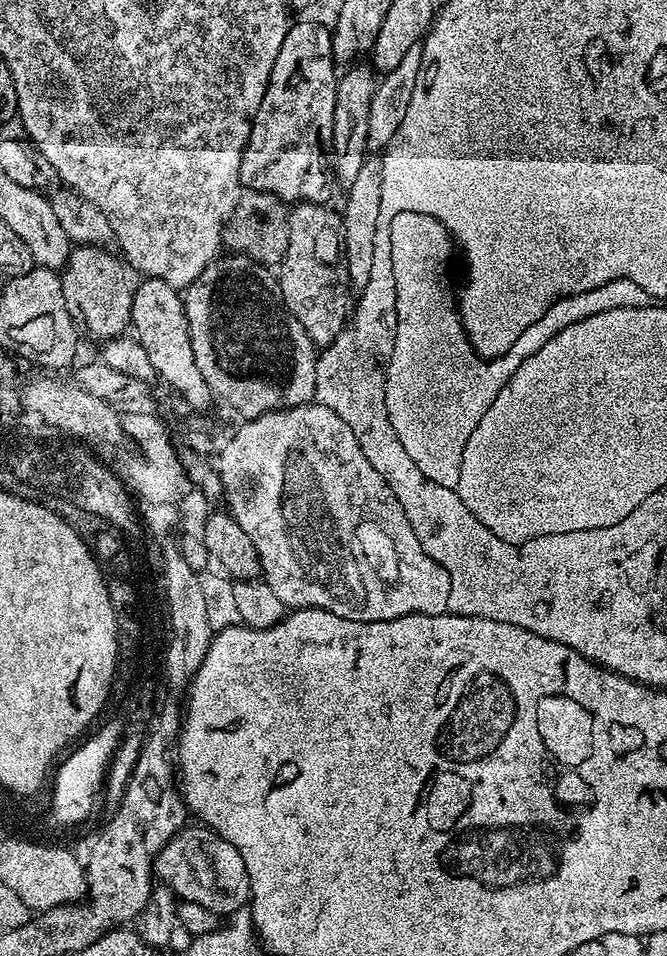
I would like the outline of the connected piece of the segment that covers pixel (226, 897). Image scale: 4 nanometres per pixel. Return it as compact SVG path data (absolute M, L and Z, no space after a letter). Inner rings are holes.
M185 826L155 858L154 872L169 885L179 899L186 903L200 903L217 914L247 909L250 904L250 878L242 854L228 840L216 835L211 828Z

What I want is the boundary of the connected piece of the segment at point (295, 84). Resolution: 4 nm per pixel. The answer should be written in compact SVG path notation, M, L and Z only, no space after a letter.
M300 20L297 24L295 21L289 27L286 38L282 38L282 50L278 50L278 58L274 58L268 89L264 91L262 102L252 118L252 129L240 163L240 182L245 189L272 192L292 206L301 202L328 204L331 201L333 185L330 183L330 141L337 79L338 65L332 58L332 33L329 25L319 24L316 20Z

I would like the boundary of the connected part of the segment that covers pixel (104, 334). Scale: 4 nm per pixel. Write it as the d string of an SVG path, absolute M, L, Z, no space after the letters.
M80 244L73 247L68 263L59 273L62 298L66 298L66 310L73 324L82 328L84 324L88 336L100 342L119 337L123 333L120 331L131 325L132 299L138 283L136 269L119 255L111 256L110 252L107 247Z

